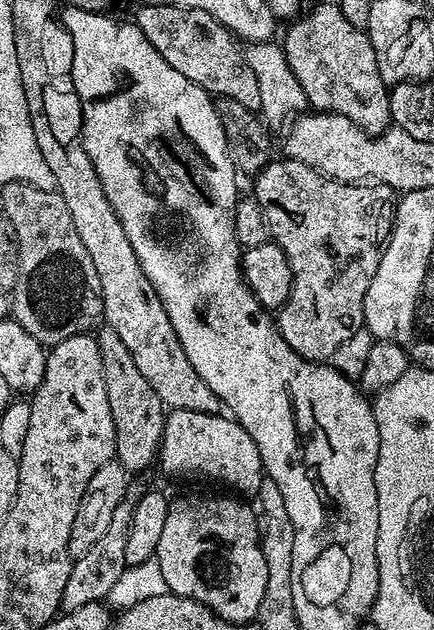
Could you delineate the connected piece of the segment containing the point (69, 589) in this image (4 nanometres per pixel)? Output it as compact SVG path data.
M128 483L127 493L121 502L117 502L117 510L113 510L113 519L109 522L109 530L97 538L97 543L90 550L85 550L71 565L69 582L65 582L63 591L63 612L71 612L86 604L106 601L109 590L113 590L113 582L121 578L121 574L128 568L125 558L125 542L129 542L129 530L133 526L135 503L143 497L144 485Z

